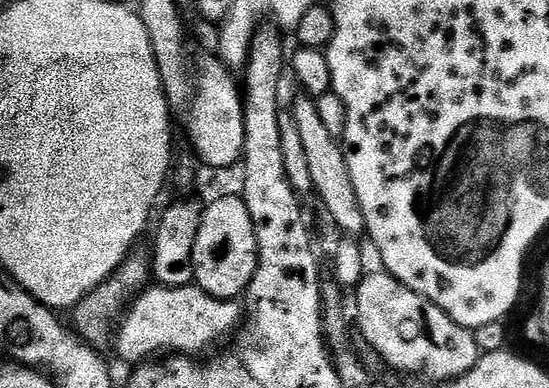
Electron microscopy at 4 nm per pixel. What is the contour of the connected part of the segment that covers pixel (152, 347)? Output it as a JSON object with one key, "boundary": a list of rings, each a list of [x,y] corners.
{"boundary":[[[152,286],[133,299],[119,325],[114,345],[120,351],[121,358],[129,360],[132,366],[165,354],[183,354],[196,358],[241,327],[242,316],[240,320],[238,305],[236,300],[219,300],[198,286]]]}

